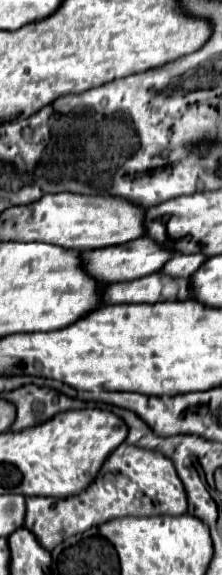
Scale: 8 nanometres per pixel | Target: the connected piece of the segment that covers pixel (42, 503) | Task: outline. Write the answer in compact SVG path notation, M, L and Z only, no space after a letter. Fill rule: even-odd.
M121 444L103 464L93 486L67 498L27 498L25 528L29 528L43 548L53 550L63 540L125 516L181 516L187 512L187 492L173 462L161 452L151 452L131 444Z

